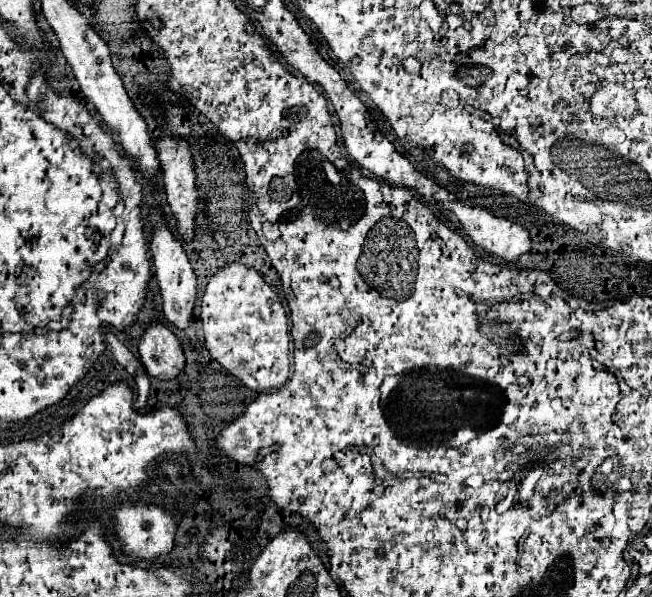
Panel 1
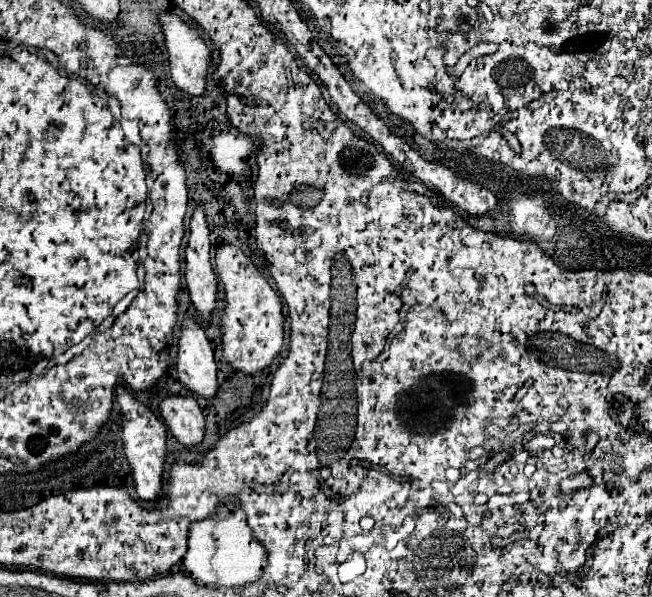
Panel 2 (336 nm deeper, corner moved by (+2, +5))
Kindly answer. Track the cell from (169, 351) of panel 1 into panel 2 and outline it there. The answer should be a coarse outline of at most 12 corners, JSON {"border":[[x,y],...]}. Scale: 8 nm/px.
{"border":[[192,395],[160,405],[170,433],[186,449],[204,439],[204,415]]}

